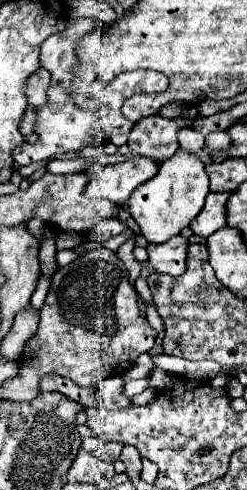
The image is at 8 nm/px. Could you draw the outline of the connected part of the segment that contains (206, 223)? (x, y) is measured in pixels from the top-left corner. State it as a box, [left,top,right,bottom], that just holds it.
[191,192,231,236]

